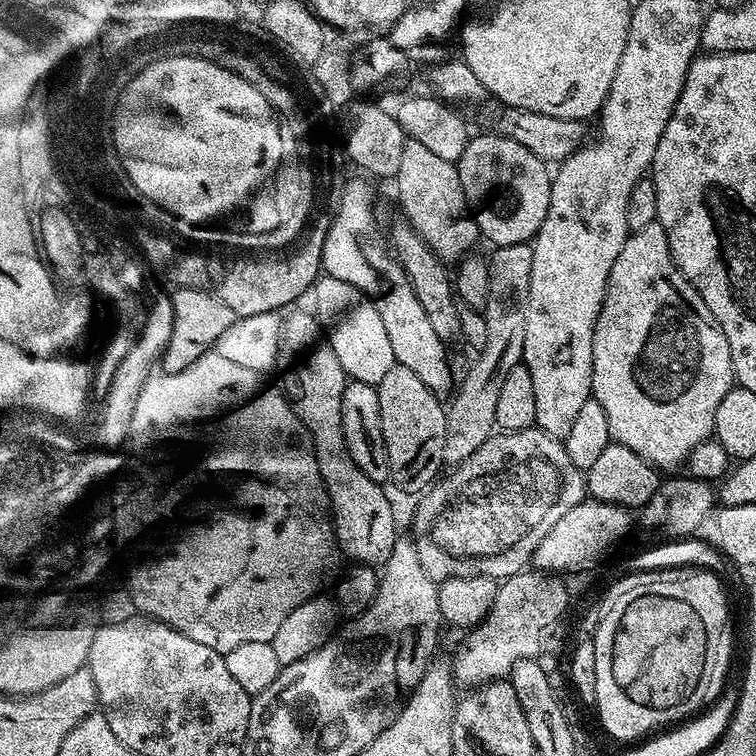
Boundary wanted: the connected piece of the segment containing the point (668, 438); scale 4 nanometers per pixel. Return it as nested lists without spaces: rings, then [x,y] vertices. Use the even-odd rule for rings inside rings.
[[[655,222],[647,224],[642,230],[631,233],[614,254],[614,262],[610,262],[602,302],[598,306],[598,314],[594,318],[594,326],[590,334],[586,386],[588,387],[587,400],[598,409],[598,414],[602,414],[602,430],[606,430],[608,444],[613,449],[625,452],[639,461],[647,469],[648,475],[652,477],[653,481],[683,481],[689,475],[693,452],[715,437],[718,402],[722,402],[722,398],[726,398],[728,391],[734,387],[730,350],[728,343],[724,340],[724,335],[716,327],[716,319],[710,306],[706,306],[706,302],[702,298],[702,294],[698,294],[694,282],[690,282],[690,278],[686,278],[686,274],[682,274],[682,270],[678,270],[678,262],[674,262],[674,258],[670,258],[670,250],[666,250],[666,238],[662,238],[662,230]]]

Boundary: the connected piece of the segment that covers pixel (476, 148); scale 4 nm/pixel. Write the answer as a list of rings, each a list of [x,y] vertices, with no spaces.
[[[480,134],[469,139],[458,163],[466,198],[485,239],[498,248],[507,243],[521,247],[526,232],[540,232],[545,224],[552,201],[552,178],[548,176],[547,164],[534,155],[523,140],[504,135]]]

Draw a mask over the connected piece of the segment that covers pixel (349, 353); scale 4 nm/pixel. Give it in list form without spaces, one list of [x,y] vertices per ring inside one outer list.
[[[331,282],[321,285],[320,297],[316,300],[315,323],[322,338],[330,346],[330,354],[334,354],[334,362],[341,377],[344,380],[375,385],[394,362],[388,331],[382,318],[378,318],[378,310],[374,310],[366,297],[350,286]]]

